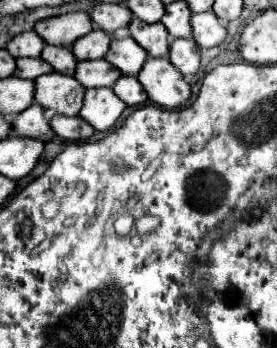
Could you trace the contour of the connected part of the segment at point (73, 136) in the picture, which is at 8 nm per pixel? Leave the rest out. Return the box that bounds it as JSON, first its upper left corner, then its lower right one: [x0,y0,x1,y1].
[51,116,93,140]

